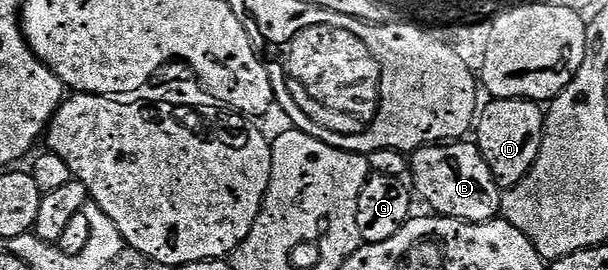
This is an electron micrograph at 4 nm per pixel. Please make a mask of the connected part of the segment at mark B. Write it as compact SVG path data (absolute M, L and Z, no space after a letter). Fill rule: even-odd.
M458 139L448 143L425 145L411 157L412 188L416 196L430 205L434 214L454 217L460 221L483 223L501 213L503 190L491 167L483 159L479 147L472 140Z

